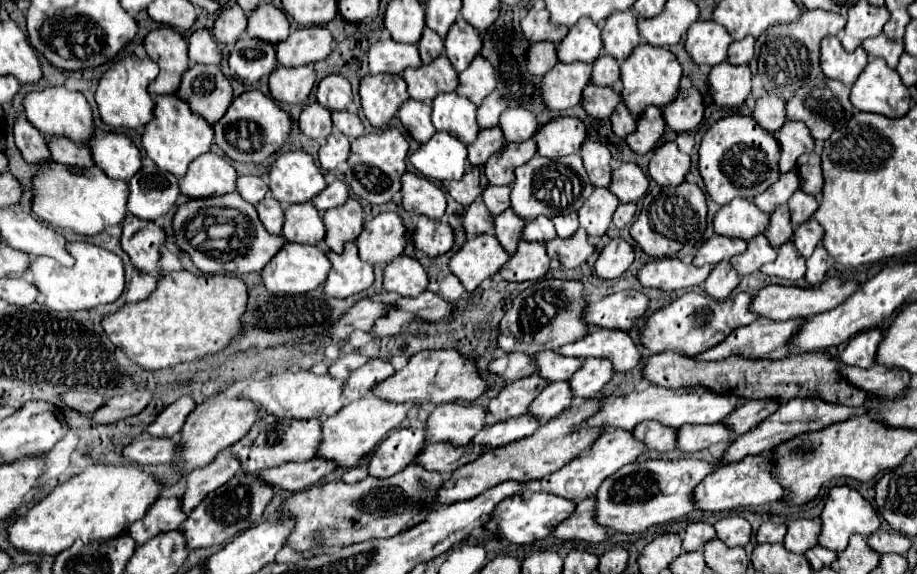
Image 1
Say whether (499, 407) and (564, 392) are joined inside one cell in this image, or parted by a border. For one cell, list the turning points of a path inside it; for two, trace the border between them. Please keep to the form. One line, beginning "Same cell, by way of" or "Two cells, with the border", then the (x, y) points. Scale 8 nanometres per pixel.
Two cells, with the border (528, 413), (532, 402), (551, 383)

